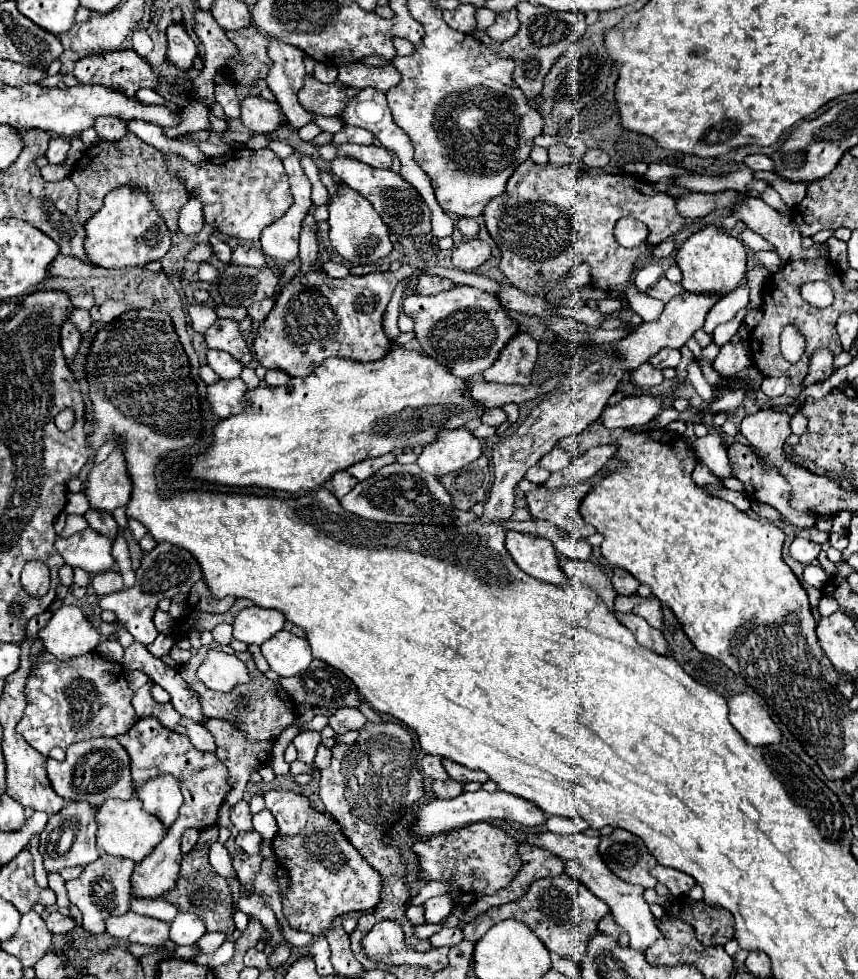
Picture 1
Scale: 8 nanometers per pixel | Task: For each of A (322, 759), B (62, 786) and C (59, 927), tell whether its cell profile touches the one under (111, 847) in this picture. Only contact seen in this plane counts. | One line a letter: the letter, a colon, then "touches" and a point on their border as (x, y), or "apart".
A: apart
B: touches (117, 799)
C: apart

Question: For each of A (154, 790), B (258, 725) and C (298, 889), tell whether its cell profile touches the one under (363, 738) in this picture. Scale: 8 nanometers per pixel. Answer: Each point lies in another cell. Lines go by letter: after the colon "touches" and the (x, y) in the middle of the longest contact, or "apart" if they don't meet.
A: apart
B: apart
C: touches (363, 857)

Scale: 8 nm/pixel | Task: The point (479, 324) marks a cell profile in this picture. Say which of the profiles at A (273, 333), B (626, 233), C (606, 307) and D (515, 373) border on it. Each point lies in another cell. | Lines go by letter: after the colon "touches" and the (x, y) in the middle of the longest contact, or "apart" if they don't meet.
A: touches (436, 293)
B: apart
C: apart
D: touches (501, 352)

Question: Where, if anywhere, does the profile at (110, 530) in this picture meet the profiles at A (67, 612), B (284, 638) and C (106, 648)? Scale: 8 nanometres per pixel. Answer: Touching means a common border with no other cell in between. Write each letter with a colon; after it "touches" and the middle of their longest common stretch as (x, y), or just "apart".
A: apart
B: apart
C: apart

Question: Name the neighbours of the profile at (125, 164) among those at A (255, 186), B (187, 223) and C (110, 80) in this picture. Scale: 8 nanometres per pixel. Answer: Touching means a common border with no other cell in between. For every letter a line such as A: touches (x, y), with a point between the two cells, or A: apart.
A: touches (176, 176)
B: touches (179, 213)
C: apart

